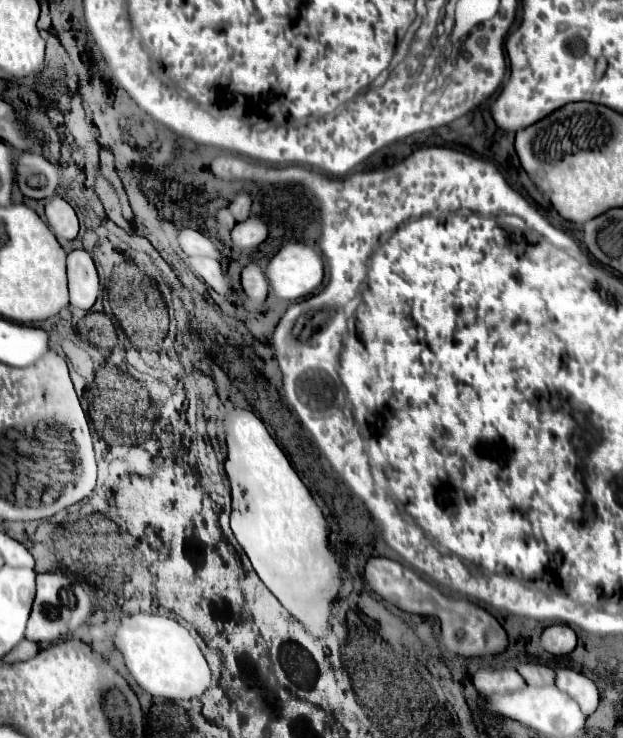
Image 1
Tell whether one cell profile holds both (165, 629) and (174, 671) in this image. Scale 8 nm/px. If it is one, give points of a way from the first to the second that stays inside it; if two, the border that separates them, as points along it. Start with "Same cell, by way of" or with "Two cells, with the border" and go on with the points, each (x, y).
Same cell, by way of (172, 650)

